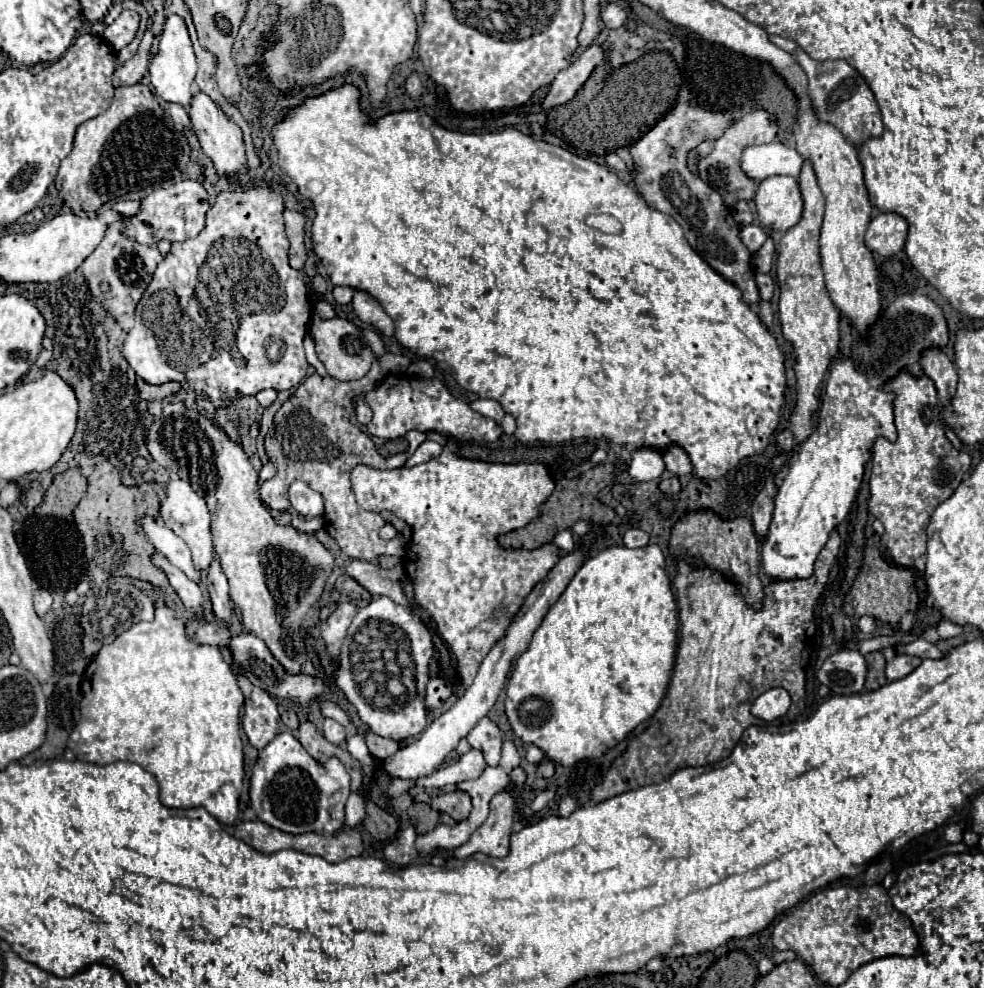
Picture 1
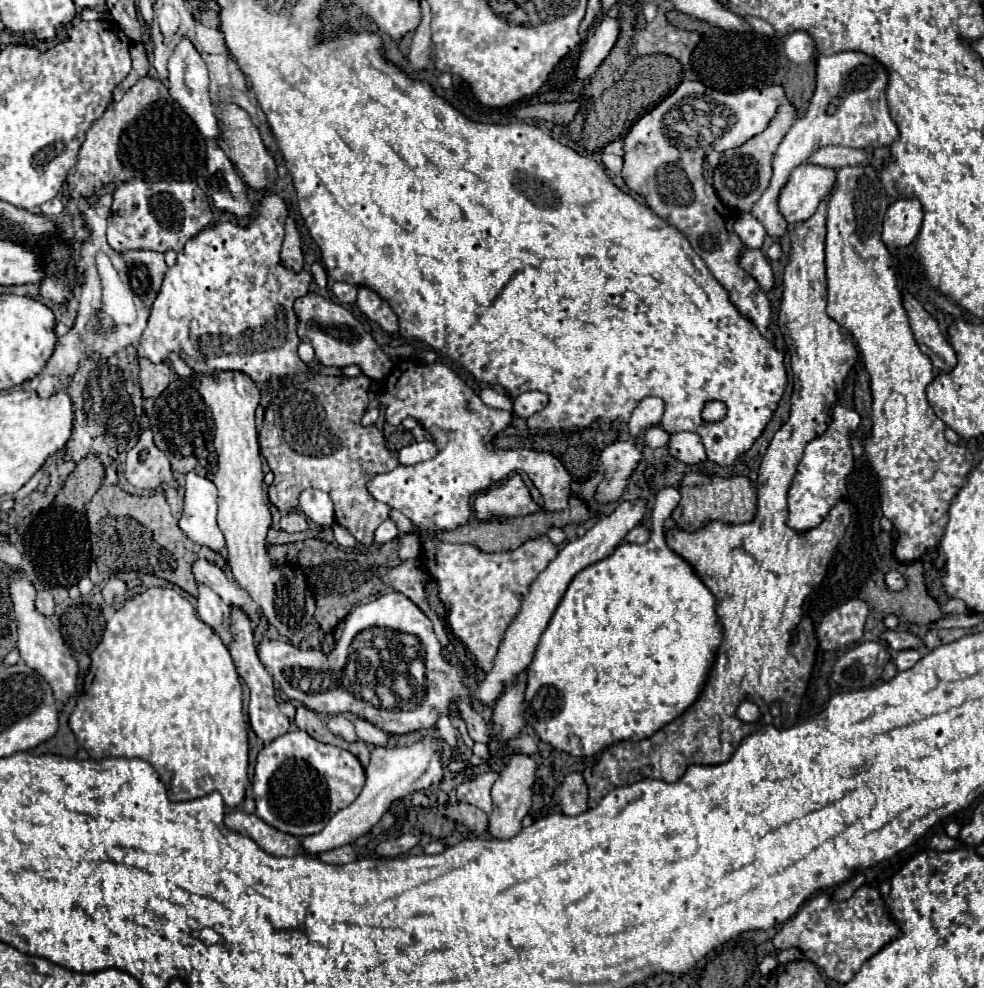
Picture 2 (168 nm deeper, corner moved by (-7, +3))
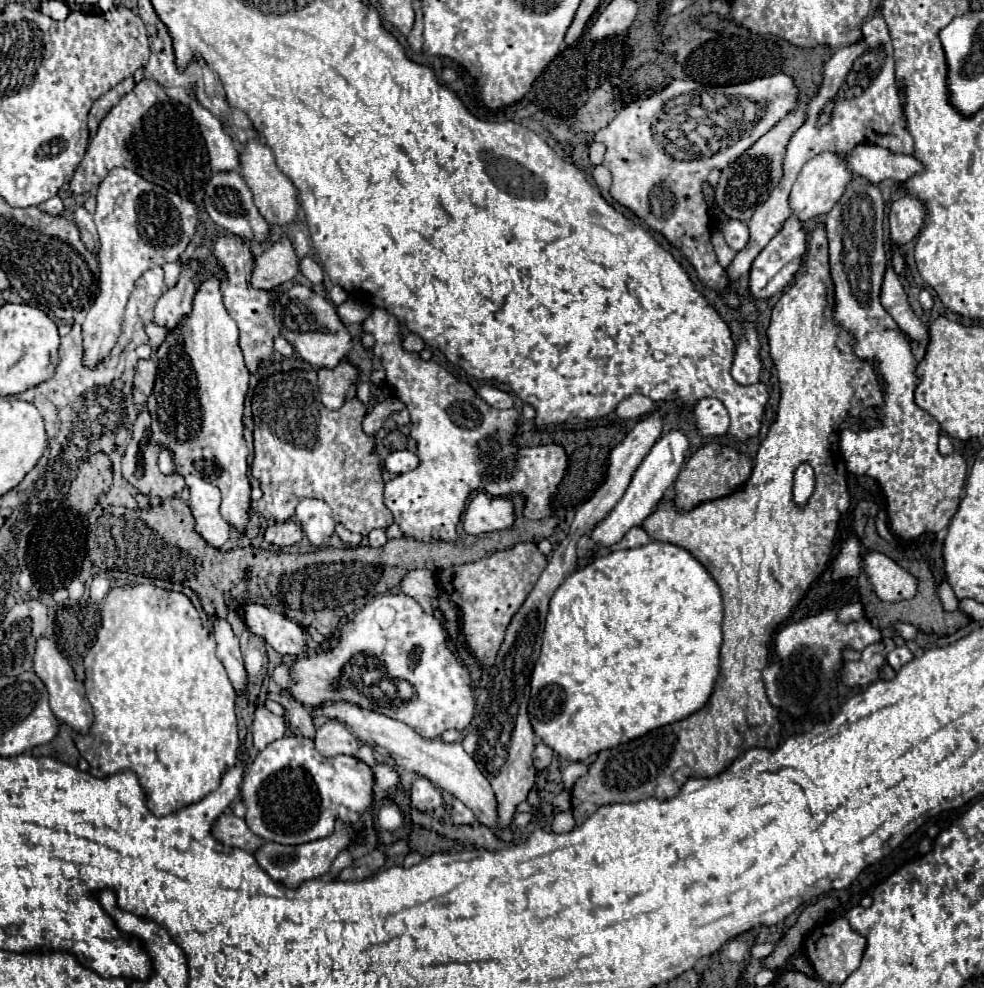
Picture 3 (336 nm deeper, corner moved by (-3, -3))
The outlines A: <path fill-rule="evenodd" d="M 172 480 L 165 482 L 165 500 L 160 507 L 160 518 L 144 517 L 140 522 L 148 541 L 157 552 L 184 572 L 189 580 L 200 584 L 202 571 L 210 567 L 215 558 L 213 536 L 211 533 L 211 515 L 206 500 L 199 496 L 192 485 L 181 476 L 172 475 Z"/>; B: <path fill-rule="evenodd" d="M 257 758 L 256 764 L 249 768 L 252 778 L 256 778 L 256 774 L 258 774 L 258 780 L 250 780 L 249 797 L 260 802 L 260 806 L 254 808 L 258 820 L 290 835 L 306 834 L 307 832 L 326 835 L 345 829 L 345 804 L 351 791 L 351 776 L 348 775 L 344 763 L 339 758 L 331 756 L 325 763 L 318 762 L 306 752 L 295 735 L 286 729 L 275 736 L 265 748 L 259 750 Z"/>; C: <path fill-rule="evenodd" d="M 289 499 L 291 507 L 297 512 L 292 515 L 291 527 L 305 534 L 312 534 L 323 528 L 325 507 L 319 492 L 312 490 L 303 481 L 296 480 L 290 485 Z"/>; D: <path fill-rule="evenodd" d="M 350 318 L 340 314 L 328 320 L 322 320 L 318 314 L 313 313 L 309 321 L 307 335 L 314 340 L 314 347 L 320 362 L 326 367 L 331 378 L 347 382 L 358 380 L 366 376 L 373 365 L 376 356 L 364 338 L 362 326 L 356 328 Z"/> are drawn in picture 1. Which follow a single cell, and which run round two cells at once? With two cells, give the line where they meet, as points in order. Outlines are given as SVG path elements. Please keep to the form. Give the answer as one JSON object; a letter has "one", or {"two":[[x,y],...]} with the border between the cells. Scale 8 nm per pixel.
{"A":{"two":[[160,518],[186,544],[190,551],[191,560],[201,571]]},"B":"one","C":{"two":[[297,514],[307,518],[323,517]]},"D":"one"}

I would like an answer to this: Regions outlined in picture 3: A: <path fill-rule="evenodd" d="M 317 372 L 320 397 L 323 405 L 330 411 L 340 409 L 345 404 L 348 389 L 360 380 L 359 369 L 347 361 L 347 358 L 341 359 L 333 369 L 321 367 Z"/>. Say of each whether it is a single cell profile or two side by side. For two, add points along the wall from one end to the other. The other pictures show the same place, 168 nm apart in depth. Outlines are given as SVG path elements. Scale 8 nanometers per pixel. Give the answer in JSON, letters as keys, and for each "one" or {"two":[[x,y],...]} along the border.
{"A":"one"}

